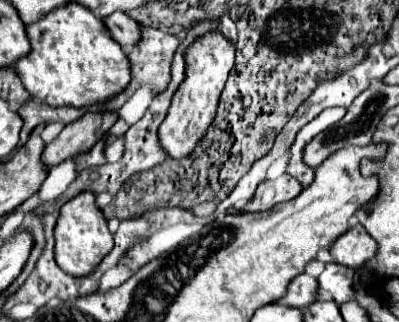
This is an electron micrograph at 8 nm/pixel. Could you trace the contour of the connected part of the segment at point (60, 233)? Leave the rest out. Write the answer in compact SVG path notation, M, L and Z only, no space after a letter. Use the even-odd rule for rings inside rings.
M81 193L63 205L55 227L55 259L65 273L73 277L85 277L93 273L93 269L111 249L113 249L113 235L107 229L107 221L101 209L95 205L93 193Z

